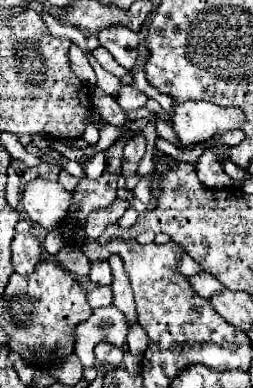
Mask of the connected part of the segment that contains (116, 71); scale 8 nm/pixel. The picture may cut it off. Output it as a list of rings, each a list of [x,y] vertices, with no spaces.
[[[98,47],[98,49],[94,49],[92,51],[92,55],[98,59],[98,63],[106,69],[106,71],[110,71],[112,75],[116,75],[116,77],[124,77],[126,73],[130,73],[130,71],[124,71],[124,67],[120,67],[118,63],[116,63],[116,59],[104,49],[104,47]]]

